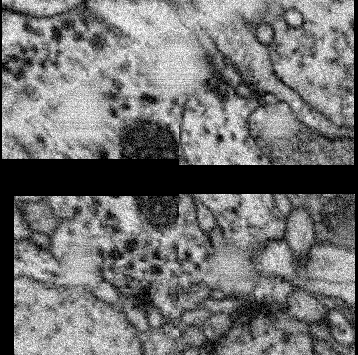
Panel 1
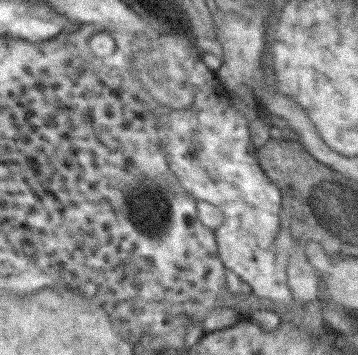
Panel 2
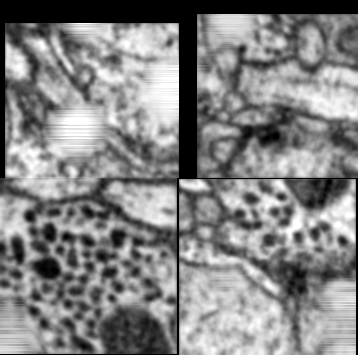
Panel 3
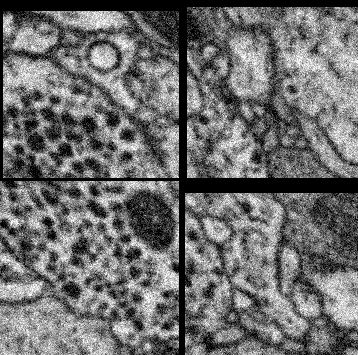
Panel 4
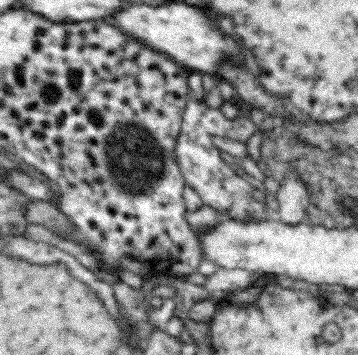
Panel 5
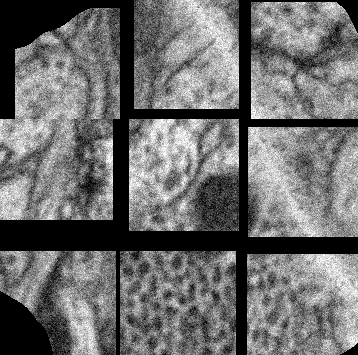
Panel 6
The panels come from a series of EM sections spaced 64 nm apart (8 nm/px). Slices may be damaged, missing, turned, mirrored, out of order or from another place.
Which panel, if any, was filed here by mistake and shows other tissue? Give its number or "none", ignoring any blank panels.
none

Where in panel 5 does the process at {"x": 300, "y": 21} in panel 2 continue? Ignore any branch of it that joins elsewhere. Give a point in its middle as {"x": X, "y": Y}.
{"x": 311, "y": 38}

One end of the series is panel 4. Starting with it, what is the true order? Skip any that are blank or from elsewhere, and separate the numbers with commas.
4, 2, 6, 1, 3, 5

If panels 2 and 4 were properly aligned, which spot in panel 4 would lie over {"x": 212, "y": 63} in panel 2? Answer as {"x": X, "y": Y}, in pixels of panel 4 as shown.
{"x": 220, "y": 70}

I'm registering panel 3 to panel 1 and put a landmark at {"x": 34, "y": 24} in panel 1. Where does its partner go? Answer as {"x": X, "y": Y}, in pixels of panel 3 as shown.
{"x": 38, "y": 213}

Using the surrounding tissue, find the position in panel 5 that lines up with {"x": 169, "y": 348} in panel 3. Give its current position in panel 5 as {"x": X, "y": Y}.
{"x": 171, "y": 172}

